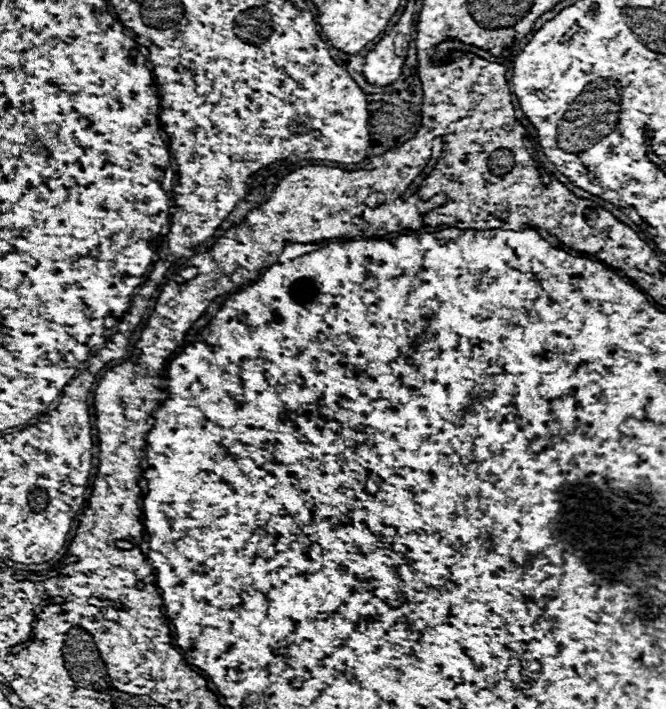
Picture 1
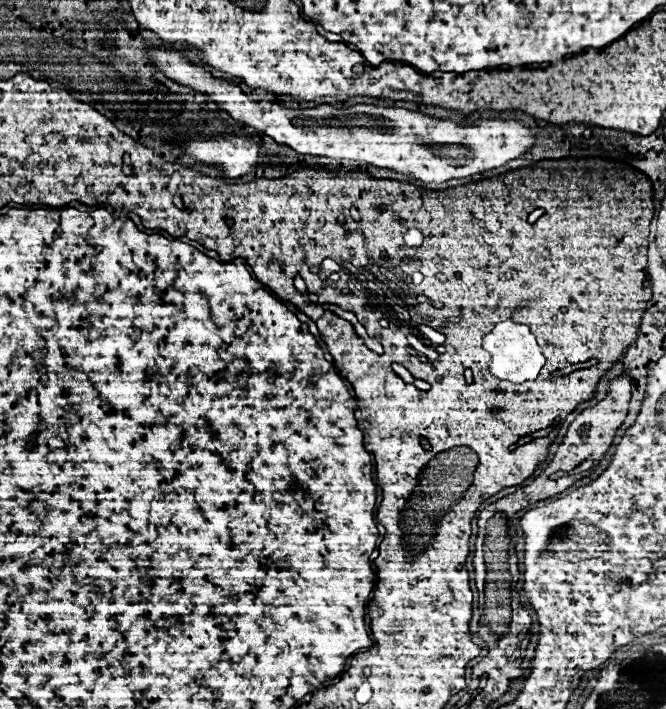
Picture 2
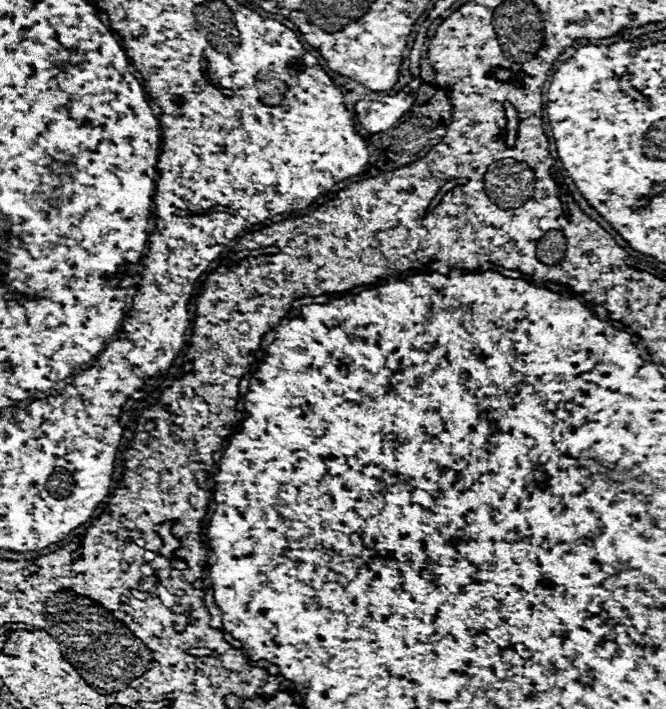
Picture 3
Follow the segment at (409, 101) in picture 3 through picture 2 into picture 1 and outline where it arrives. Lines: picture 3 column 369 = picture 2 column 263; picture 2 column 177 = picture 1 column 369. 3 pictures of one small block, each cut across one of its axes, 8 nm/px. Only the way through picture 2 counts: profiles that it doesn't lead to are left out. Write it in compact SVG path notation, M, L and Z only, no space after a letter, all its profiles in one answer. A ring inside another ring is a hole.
M402 18L376 46L368 52L364 64L364 78L370 84L386 86L400 78L406 50L410 44L410 18Z

